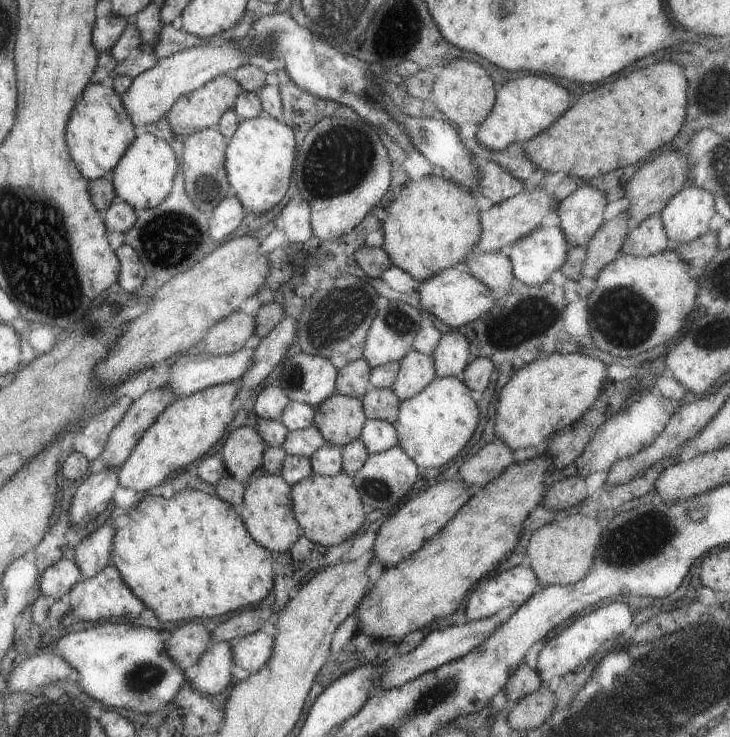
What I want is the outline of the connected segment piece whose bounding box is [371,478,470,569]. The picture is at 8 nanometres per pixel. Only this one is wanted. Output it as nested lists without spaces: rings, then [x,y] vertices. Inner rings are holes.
[[[455,478],[439,480],[437,484],[425,488],[423,492],[411,496],[378,528],[371,548],[373,550],[372,561],[378,561],[384,569],[387,566],[395,566],[396,562],[409,557],[423,546],[423,542],[437,534],[439,529],[443,528],[457,510],[469,500],[469,497],[469,487]]]

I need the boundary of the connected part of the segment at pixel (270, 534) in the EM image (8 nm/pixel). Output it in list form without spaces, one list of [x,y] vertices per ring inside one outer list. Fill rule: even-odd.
[[[267,447],[260,466],[263,473],[245,483],[243,498],[240,504],[234,507],[249,536],[273,554],[287,552],[301,535],[292,513],[291,486],[278,475],[285,457],[282,447]]]

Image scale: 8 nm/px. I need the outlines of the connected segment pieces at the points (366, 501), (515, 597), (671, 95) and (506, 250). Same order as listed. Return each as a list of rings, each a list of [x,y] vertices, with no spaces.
[[[395,445],[378,453],[368,453],[363,466],[352,476],[353,488],[358,490],[359,498],[367,510],[387,510],[393,508],[405,496],[405,492],[417,480],[418,472],[419,468],[411,458],[399,445]]]
[[[520,565],[498,570],[485,577],[463,601],[467,621],[483,619],[507,606],[523,604],[535,592],[537,578],[533,571]]]
[[[671,62],[633,70],[583,94],[551,126],[525,140],[523,152],[536,170],[551,174],[563,172],[567,177],[583,180],[611,172],[617,166],[625,168],[653,154],[681,130],[687,106],[685,90],[687,80],[683,68]]]
[[[539,227],[533,232],[525,234],[507,246],[503,246],[499,251],[511,266],[511,274],[519,282],[531,287],[538,287],[547,282],[548,276],[555,270],[559,270],[567,258],[567,252],[571,250],[571,246],[567,244],[563,232],[555,227]]]

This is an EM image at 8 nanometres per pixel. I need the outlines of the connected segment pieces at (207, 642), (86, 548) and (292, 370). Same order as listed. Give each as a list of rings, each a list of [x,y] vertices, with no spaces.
[[[189,621],[178,628],[175,627],[163,642],[165,654],[173,660],[175,666],[181,669],[189,668],[212,645],[209,634],[211,632],[198,621]]]
[[[103,523],[73,548],[73,559],[79,569],[79,582],[95,576],[109,564],[113,534],[115,529]]]
[[[298,350],[297,353],[291,354],[289,358],[282,359],[281,374],[279,374],[276,384],[287,394],[290,401],[299,401],[315,408],[330,394],[334,393],[334,380],[337,371],[326,358]]]

